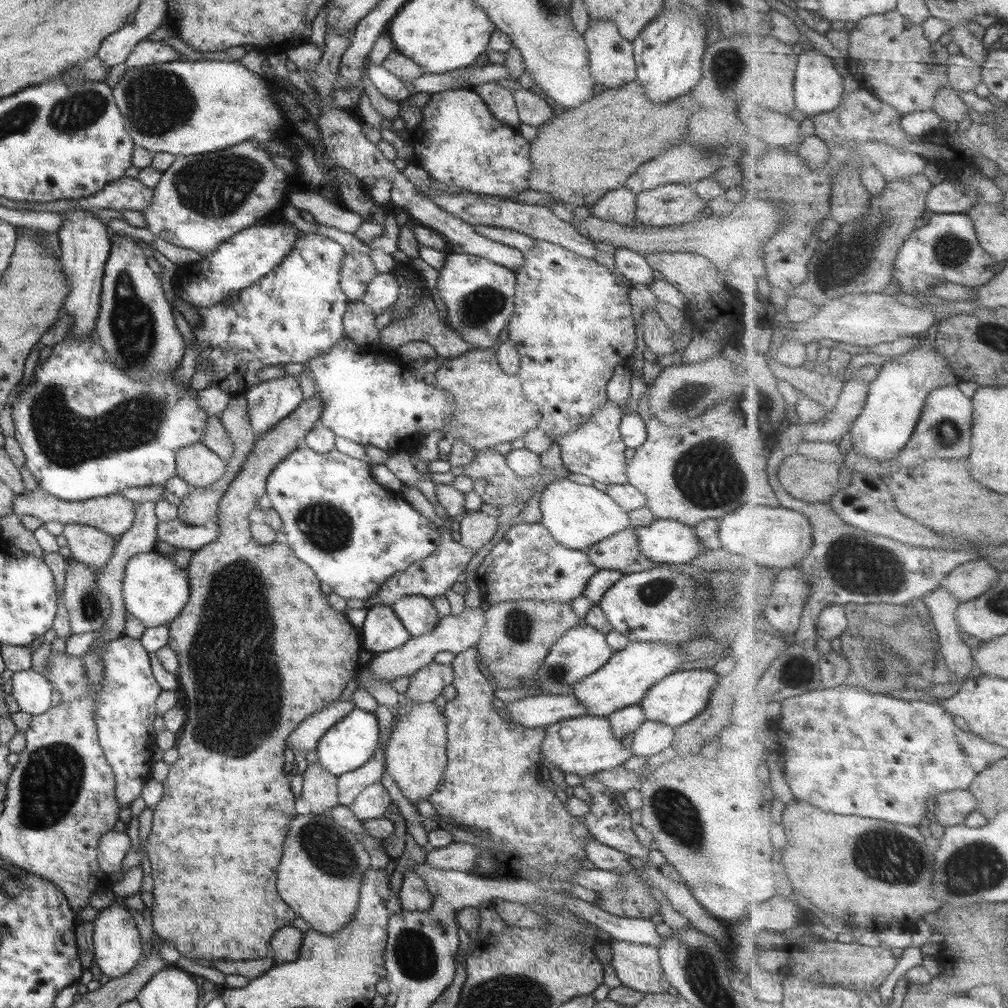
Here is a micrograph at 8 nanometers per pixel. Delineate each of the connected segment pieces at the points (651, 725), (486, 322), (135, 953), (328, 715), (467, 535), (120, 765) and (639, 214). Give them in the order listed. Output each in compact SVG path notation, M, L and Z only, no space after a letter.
M646 721L634 731L630 750L632 755L650 759L673 746L675 730L666 724Z
M448 252L445 254L445 264L436 284L444 304L446 304L447 316L444 322L448 327L460 336L473 349L491 349L498 341L500 333L508 326L510 316L514 312L515 286L517 282L516 273L508 268L494 264L490 260L474 255L461 255Z
M115 902L100 913L92 921L94 924L93 948L94 960L101 972L110 979L128 974L141 960L142 938L134 923L134 917L124 905Z
M353 698L346 700L340 699L327 706L323 710L308 716L287 739L287 747L295 748L306 755L308 752L318 747L321 736L333 728L340 720L343 720L348 714L356 709Z
M472 511L460 520L459 541L468 549L480 549L488 544L498 531L496 518L482 511Z
M130 636L106 642L100 652L104 675L103 688L96 698L96 729L106 763L114 772L120 811L140 796L144 783L151 779L150 767L156 748L153 721L158 716L156 701L163 690L152 674L148 653L140 639Z
M666 184L636 193L636 219L645 226L668 227L692 222L701 218L701 213L707 206L707 202L699 198L692 184Z

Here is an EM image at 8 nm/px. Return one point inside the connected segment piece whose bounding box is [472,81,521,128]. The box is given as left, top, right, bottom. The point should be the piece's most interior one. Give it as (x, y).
(500, 101)

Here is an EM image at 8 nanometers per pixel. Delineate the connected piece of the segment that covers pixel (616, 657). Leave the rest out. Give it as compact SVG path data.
M629 642L622 650L615 652L602 668L596 669L596 672L571 686L572 695L587 709L587 716L592 717L607 718L619 709L638 705L654 684L680 670L686 656L681 645Z

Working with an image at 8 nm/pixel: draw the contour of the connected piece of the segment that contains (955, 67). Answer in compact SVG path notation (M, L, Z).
M962 52L961 55L950 55L950 78L952 78L952 86L957 90L964 92L972 92L976 90L984 81L983 66L978 64L976 60L972 60L970 56L966 56Z

